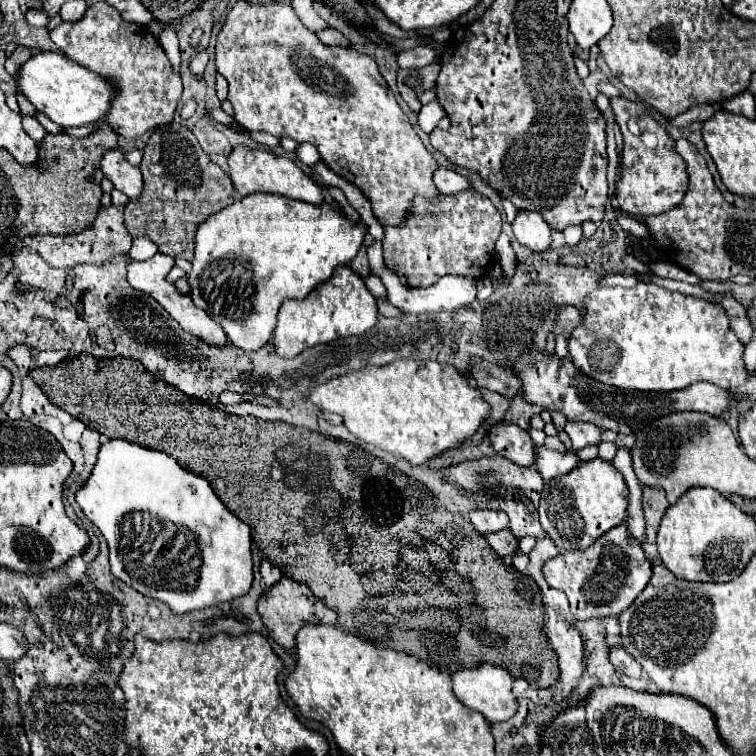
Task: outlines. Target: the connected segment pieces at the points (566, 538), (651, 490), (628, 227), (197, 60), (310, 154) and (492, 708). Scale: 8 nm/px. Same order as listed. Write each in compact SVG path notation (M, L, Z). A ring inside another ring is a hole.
M603 459L585 461L571 473L563 477L555 477L545 483L545 489L541 493L541 505L539 505L539 517L541 527L547 533L547 537L553 539L553 543L561 551L569 549L587 549L595 543L601 535L605 535L609 529L617 527L627 517L627 485L623 481L623 475L613 467L613 463Z
M643 487L643 515L645 515L645 533L647 541L655 543L659 523L667 511L669 503L659 487Z
M625 213L617 215L617 223L621 225L621 229L625 229L625 233L629 233L633 237L641 237L643 239L647 235L647 225L637 221L637 219L633 219L633 217L629 217L629 215L625 215Z
M205 51L195 53L195 55L189 59L189 69L191 69L191 73L193 73L195 77L199 77L199 79L203 77L205 65L207 65L207 53L205 53Z
M310 143L300 144L296 150L296 156L308 166L311 166L320 160L319 152Z
M487 663L487 665L481 665L477 669L461 669L461 671L453 673L451 679L453 679L455 697L459 701L463 701L467 707L471 707L473 711L479 711L489 723L507 721L507 719L511 719L515 715L517 703L515 703L515 697L511 693L513 677L509 675L507 669Z

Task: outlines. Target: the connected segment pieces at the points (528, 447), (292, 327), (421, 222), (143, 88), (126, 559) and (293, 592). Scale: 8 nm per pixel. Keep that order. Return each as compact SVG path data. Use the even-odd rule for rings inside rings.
M495 425L489 431L489 439L497 453L511 459L521 467L535 467L535 443L529 433L517 425Z
M339 266L331 278L309 293L309 297L301 301L289 299L281 305L273 345L279 357L295 357L307 347L315 347L337 337L367 333L377 323L377 315L377 301L365 287L363 279L351 267Z
M467 189L457 195L439 195L435 201L427 201L427 197L415 197L411 205L411 213L407 215L401 227L383 225L385 239L383 239L383 257L385 267L397 273L407 287L429 287L437 283L443 275L463 275L463 277L477 277L481 279L485 267L493 263L493 247L501 233L501 213L495 205L481 197L479 193Z
M99 1L87 9L81 21L61 23L53 29L51 41L71 61L107 77L117 87L117 95L111 99L111 109L103 119L109 127L113 127L113 131L117 131L117 135L137 139L149 129L173 119L181 97L181 77L173 71L163 47L147 31L147 27L123 21L117 9Z
M103 439L101 447L99 447L99 453L97 453L97 461L95 461L89 477L83 481L81 489L75 493L75 501L79 503L79 507L81 507L81 511L85 513L85 517L87 517L89 521L93 521L93 523L99 527L101 535L105 537L107 547L109 547L111 573L113 573L119 581L123 581L125 585L129 585L129 587L133 587L135 591L139 591L141 595L151 597L151 599L159 599L159 601L167 603L173 613L189 613L189 611L213 607L213 605L217 605L217 603L225 603L225 601L231 601L231 599L235 599L235 597L241 597L241 595L245 595L245 593L251 589L251 583L253 583L253 561L251 561L251 529L249 529L249 525L245 525L243 521L239 521L239 519L219 501L219 497L215 495L215 491L211 489L211 485L209 485L203 477L199 477L199 475L183 469L183 467L181 467L171 455L167 455L167 453L151 451L151 449L145 449L145 447L137 445L137 443L129 443L129 441L125 441L125 439L107 439L107 441ZM189 533L201 533L201 535L199 535L199 539L189 539L189 537L193 537L193 535L189 535Z
M281 577L275 587L263 591L263 597L257 601L257 611L261 615L263 625L269 631L269 637L279 643L285 651L295 653L295 635L305 623L323 623L323 625L335 625L337 615L329 607L325 607L305 583L299 583L291 577Z

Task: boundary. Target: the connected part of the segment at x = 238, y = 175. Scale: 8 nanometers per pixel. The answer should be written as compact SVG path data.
M237 145L229 157L229 175L239 197L245 197L251 193L273 193L273 195L283 195L291 199L301 199L311 205L313 203L321 205L325 201L321 185L317 185L309 175L305 175L291 159L275 155L265 149L249 149L249 147Z

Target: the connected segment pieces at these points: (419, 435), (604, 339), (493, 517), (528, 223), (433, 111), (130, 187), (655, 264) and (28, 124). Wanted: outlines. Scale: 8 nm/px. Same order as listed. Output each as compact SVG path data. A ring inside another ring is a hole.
M395 361L383 367L365 367L317 385L311 401L341 415L343 425L363 443L399 455L413 465L459 447L477 433L491 413L491 405L461 371L437 361Z
M641 282L630 289L601 287L597 293L589 293L585 297L585 307L587 307L585 321L569 337L569 353L571 353L573 363L579 367L579 371L599 383L607 383L607 385L615 385L619 389L631 389L631 391L675 391L675 389L685 389L687 385L693 385L697 381L709 381L709 383L723 387L723 389L735 389L747 381L747 371L745 371L745 363L743 363L743 345L737 341L735 333L731 331L725 311L709 301L695 299L695 297L683 297L679 291L667 291L657 285Z
M471 509L471 523L481 535L485 535L485 533L495 533L495 531L505 529L509 525L509 517L505 511Z
M519 211L513 221L513 233L521 245L535 253L549 251L551 247L551 227L543 221L543 217L539 217L539 213Z
M431 101L431 103L423 105L423 109L419 111L417 123L419 123L419 127L429 135L429 133L437 127L437 123L439 123L441 117L445 117L443 107L441 107L437 101Z
M111 149L105 153L101 161L101 169L107 179L113 181L115 189L123 191L129 199L139 199L143 191L143 177L139 167L133 167L125 155L117 149Z
M651 261L651 271L657 275L657 277L667 277L667 279L675 279L675 277L679 277L681 281L685 281L685 283L693 283L693 285L699 285L701 283L701 277L697 279L695 275L691 275L691 273L687 273L685 269L681 269L681 267L675 267L675 265L671 265L671 263L667 263L667 261Z
M23 117L23 129L35 139L35 141L43 141L49 133L45 131L45 127L39 123L39 121L35 121L35 119L31 119L31 117Z

